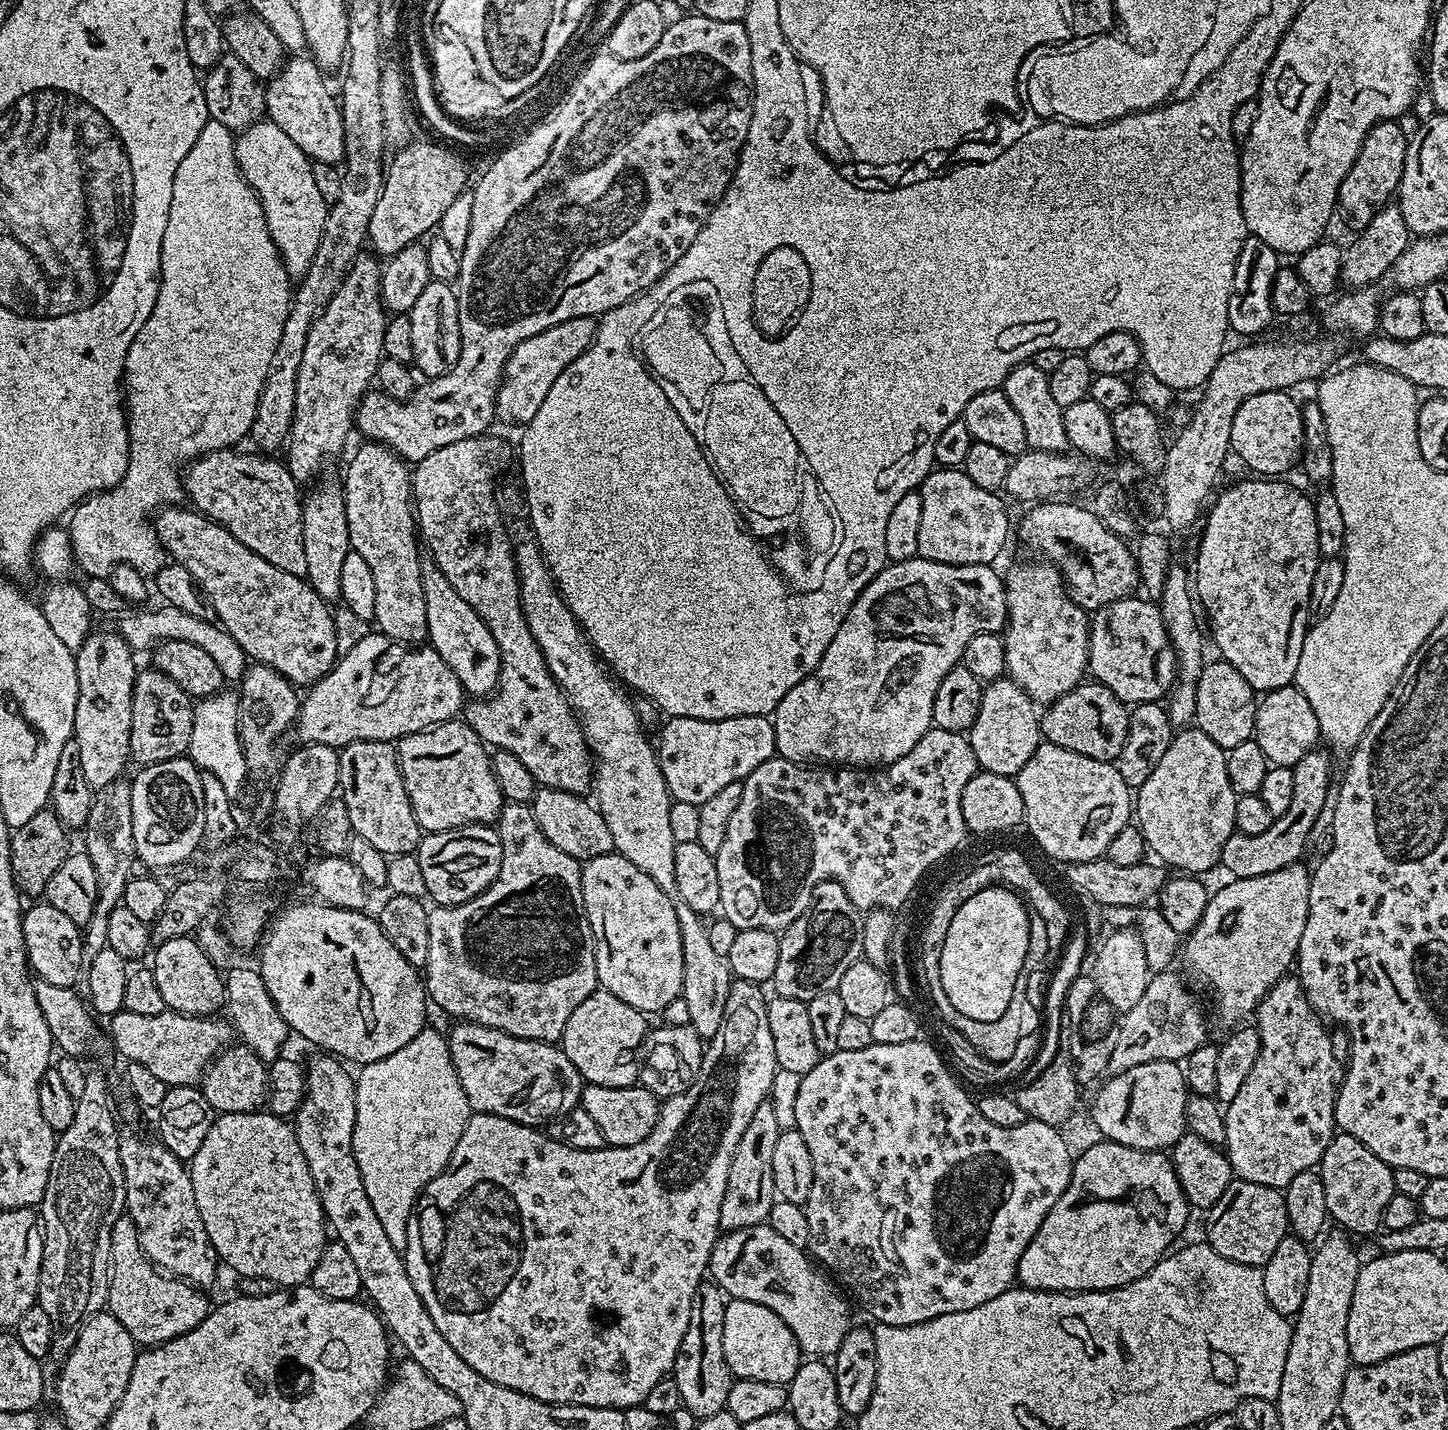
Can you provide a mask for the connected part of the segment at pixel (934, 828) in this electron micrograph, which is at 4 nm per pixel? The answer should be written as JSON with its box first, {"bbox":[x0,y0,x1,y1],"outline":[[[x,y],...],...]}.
{"bbox":[714,726,978,928],"outline":[[[935,726],[929,728],[928,732],[922,734],[920,741],[905,756],[893,762],[890,780],[896,784],[896,788],[878,788],[878,782],[872,782],[872,790],[870,792],[862,790],[862,798],[858,798],[858,802],[852,800],[846,808],[836,808],[834,812],[818,812],[822,806],[812,808],[812,810],[802,810],[800,794],[798,794],[800,792],[798,778],[800,776],[794,770],[796,763],[795,760],[773,758],[762,762],[762,766],[755,768],[742,781],[744,786],[742,798],[738,802],[738,810],[734,810],[734,814],[730,818],[730,826],[726,830],[726,842],[722,842],[722,850],[718,850],[714,854],[718,870],[718,886],[720,887],[719,911],[722,913],[723,919],[730,921],[736,928],[740,924],[784,924],[784,920],[790,921],[791,924],[794,923],[799,917],[796,912],[802,915],[808,909],[804,905],[804,900],[812,903],[812,892],[823,880],[837,880],[842,886],[842,890],[846,890],[850,902],[854,902],[854,906],[859,908],[861,913],[867,914],[872,909],[897,910],[896,908],[902,907],[907,902],[908,895],[915,890],[916,883],[927,874],[928,867],[938,863],[943,856],[950,855],[964,840],[966,827],[962,812],[963,791],[966,790],[967,783],[970,782],[972,776],[978,772],[978,765],[972,744],[963,732],[951,732]]]}

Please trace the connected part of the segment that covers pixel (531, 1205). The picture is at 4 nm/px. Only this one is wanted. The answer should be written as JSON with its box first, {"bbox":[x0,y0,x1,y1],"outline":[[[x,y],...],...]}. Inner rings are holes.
{"bbox":[402,1092,732,1410],"outline":[[[714,1092],[714,1094],[710,1094],[710,1098],[704,1096],[702,1104],[694,1104],[690,1108],[690,1112],[686,1114],[686,1118],[682,1120],[682,1124],[656,1123],[652,1133],[634,1146],[625,1148],[605,1146],[598,1150],[572,1148],[555,1135],[552,1137],[547,1136],[544,1132],[539,1132],[541,1130],[539,1127],[529,1123],[519,1124],[517,1120],[485,1112],[472,1114],[468,1125],[462,1130],[462,1138],[458,1138],[458,1142],[454,1146],[447,1166],[424,1187],[424,1191],[417,1198],[416,1207],[413,1208],[412,1216],[408,1219],[408,1244],[402,1253],[406,1274],[410,1274],[410,1282],[414,1282],[414,1290],[418,1290],[418,1298],[422,1298],[422,1306],[426,1306],[430,1318],[434,1318],[434,1326],[438,1326],[438,1334],[442,1334],[442,1338],[446,1338],[446,1342],[450,1342],[450,1346],[454,1346],[454,1350],[458,1350],[462,1362],[466,1362],[466,1366],[478,1370],[478,1374],[482,1374],[482,1378],[490,1378],[490,1382],[498,1382],[498,1386],[518,1390],[522,1394],[533,1396],[547,1404],[581,1404],[595,1408],[619,1408],[621,1410],[643,1405],[646,1394],[650,1394],[650,1390],[654,1390],[654,1386],[658,1386],[658,1382],[665,1379],[675,1369],[676,1355],[680,1352],[682,1338],[686,1334],[686,1326],[690,1326],[690,1310],[694,1302],[694,1290],[698,1290],[700,1281],[705,1279],[712,1247],[716,1245],[722,1232],[719,1226],[719,1211],[723,1195],[726,1193],[727,1179],[730,1177],[731,1160],[724,1160],[724,1156],[720,1156],[720,1140],[724,1140],[724,1133],[730,1132],[728,1121],[732,1120],[732,1111],[732,1104],[716,1106],[716,1092]]]}

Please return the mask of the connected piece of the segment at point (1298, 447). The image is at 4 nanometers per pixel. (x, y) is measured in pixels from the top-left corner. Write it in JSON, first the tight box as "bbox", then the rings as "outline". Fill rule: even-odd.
{"bbox":[1230,391,1304,478],"outline":[[[1287,391],[1263,392],[1246,396],[1238,406],[1230,426],[1231,451],[1246,467],[1249,473],[1259,474],[1264,478],[1276,478],[1304,451],[1304,413],[1301,405],[1291,400]]]}

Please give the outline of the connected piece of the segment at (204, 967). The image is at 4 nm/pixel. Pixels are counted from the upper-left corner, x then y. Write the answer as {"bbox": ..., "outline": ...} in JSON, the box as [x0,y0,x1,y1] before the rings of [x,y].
{"bbox":[150,935,225,1017],"outline":[[[191,935],[170,938],[169,941],[162,942],[155,949],[156,957],[150,961],[150,967],[154,978],[158,982],[158,990],[162,993],[165,1009],[178,1012],[184,1016],[211,1017],[216,1014],[225,1003],[225,981],[221,973],[212,964],[211,959],[204,950],[198,945]]]}

